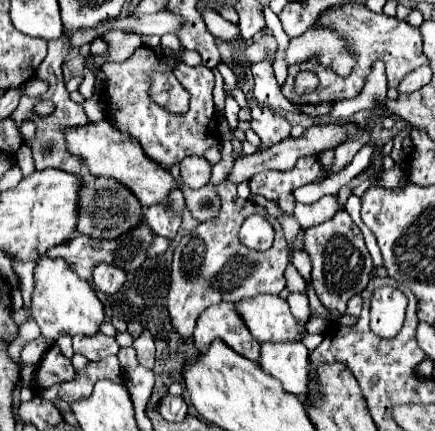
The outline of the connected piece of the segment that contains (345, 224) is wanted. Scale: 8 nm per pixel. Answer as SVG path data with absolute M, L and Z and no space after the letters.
M339 210L331 220L303 230L303 244L313 262L311 278L317 298L325 308L345 314L347 300L369 284L369 272L373 270L373 262L361 230L353 224L345 210Z

